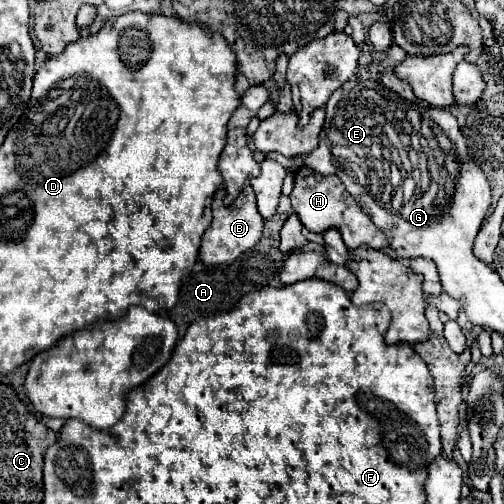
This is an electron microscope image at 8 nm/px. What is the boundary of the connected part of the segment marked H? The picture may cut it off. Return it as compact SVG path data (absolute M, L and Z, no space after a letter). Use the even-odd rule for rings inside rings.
M302 166L296 172L294 190L290 194L290 200L292 200L294 212L298 214L298 218L302 220L302 224L310 232L322 234L328 228L338 228L342 238L344 238L344 244L348 248L358 248L362 244L366 244L370 248L376 248L376 250L386 248L386 236L360 210L358 202L346 192L346 188L344 188L344 184L340 182L338 176L320 176L320 174L314 174L310 168Z

